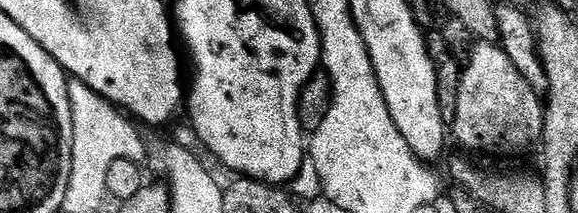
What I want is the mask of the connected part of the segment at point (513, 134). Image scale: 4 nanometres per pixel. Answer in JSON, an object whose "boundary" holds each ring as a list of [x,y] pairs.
{"boundary":[[[477,42],[474,43],[471,51],[468,53],[469,65],[464,65],[461,73],[461,89],[457,91],[457,113],[451,122],[451,136],[462,144],[464,151],[469,154],[473,152],[498,152],[501,156],[513,156],[516,152],[525,152],[533,143],[538,143],[543,134],[543,118],[545,117],[545,105],[543,103],[543,96],[538,89],[531,86],[531,82],[527,82],[527,78],[523,78],[523,74],[519,74],[519,70],[515,68],[515,62],[511,62],[511,58],[507,56],[504,49],[501,48],[500,43],[497,42]]]}

